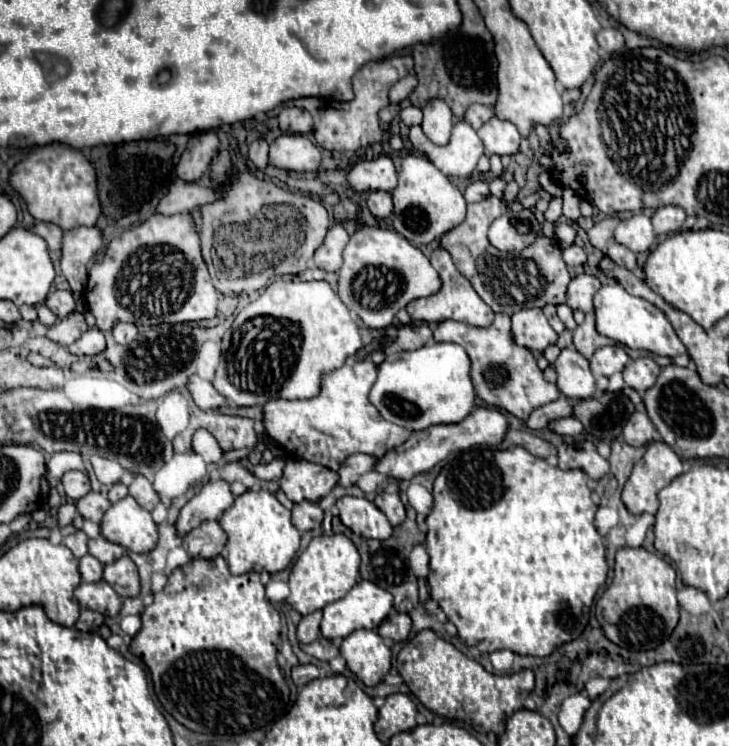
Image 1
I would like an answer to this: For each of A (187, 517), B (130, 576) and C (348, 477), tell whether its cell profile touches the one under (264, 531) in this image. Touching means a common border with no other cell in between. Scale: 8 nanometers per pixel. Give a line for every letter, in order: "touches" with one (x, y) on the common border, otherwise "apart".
A: touches (228, 508)
B: apart
C: apart

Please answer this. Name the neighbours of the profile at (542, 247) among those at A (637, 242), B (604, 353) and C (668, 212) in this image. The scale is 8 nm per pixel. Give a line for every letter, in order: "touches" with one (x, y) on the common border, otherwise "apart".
A: apart
B: apart
C: apart

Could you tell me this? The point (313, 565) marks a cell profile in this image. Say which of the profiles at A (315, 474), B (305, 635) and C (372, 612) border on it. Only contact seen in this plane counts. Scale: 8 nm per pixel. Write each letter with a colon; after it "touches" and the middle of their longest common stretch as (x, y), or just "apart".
A: apart
B: touches (312, 612)
C: touches (343, 595)

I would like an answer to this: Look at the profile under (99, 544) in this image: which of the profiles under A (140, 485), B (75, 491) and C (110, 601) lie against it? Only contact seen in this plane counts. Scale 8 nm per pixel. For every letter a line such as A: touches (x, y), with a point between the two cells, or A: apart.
A: apart
B: apart
C: apart

